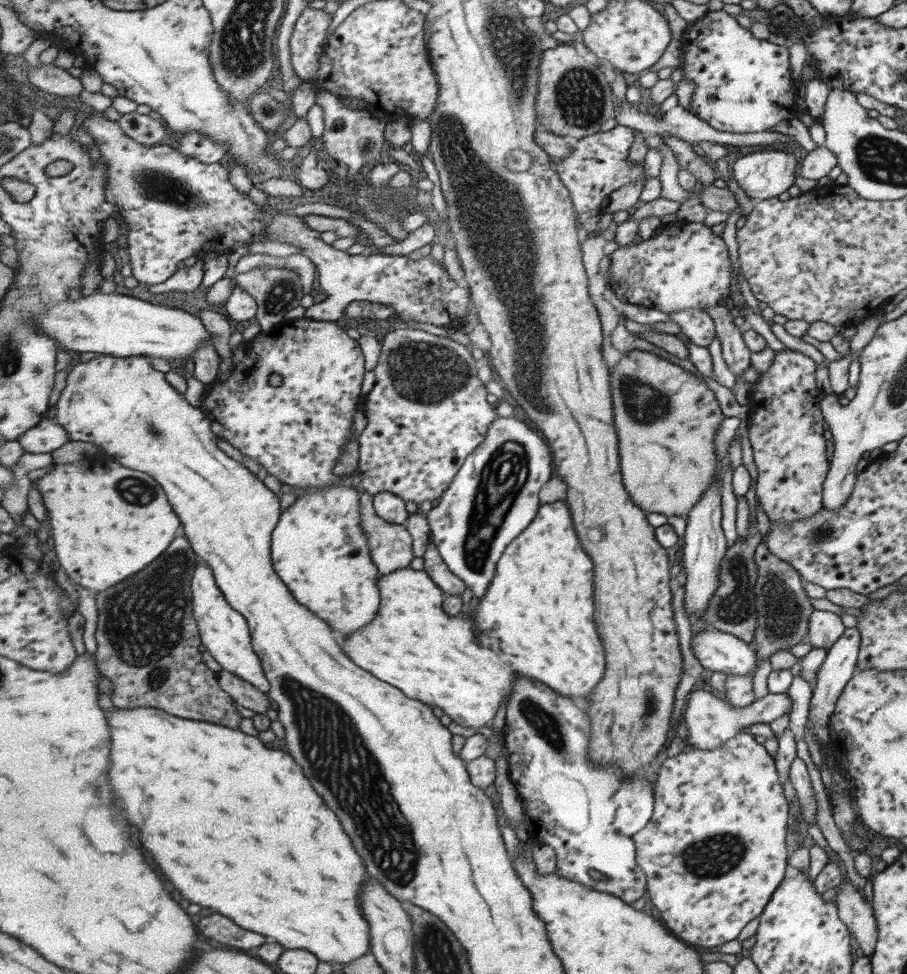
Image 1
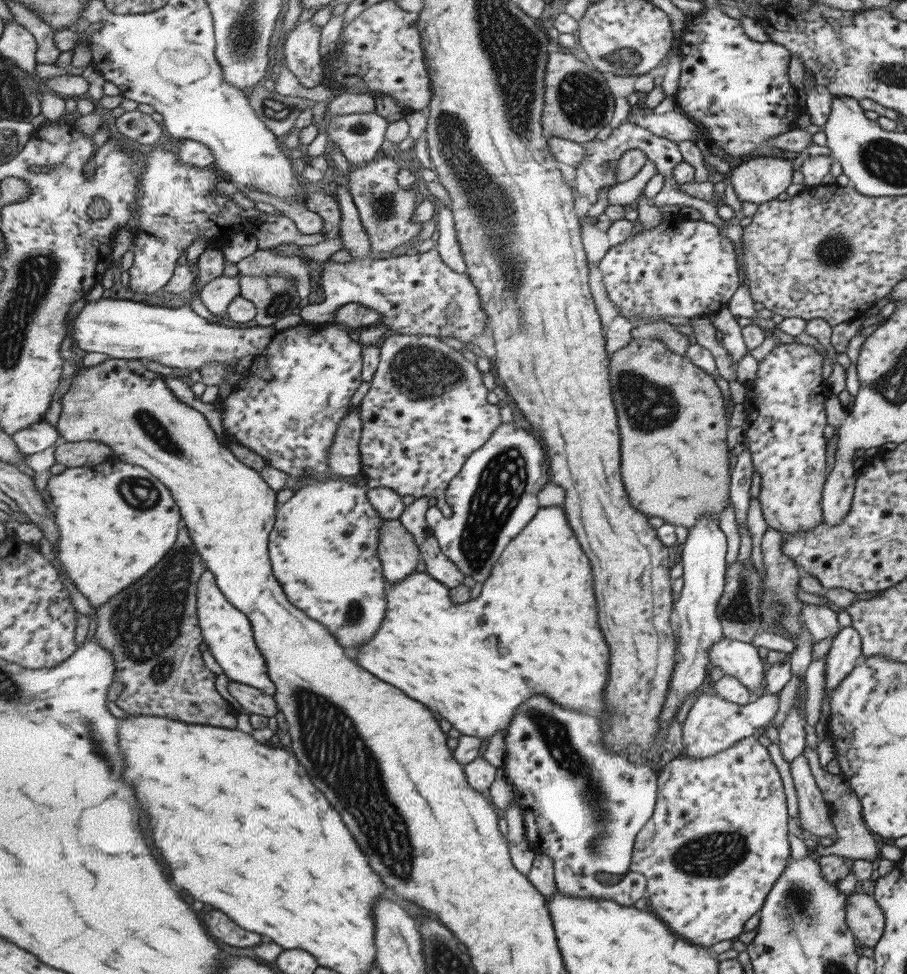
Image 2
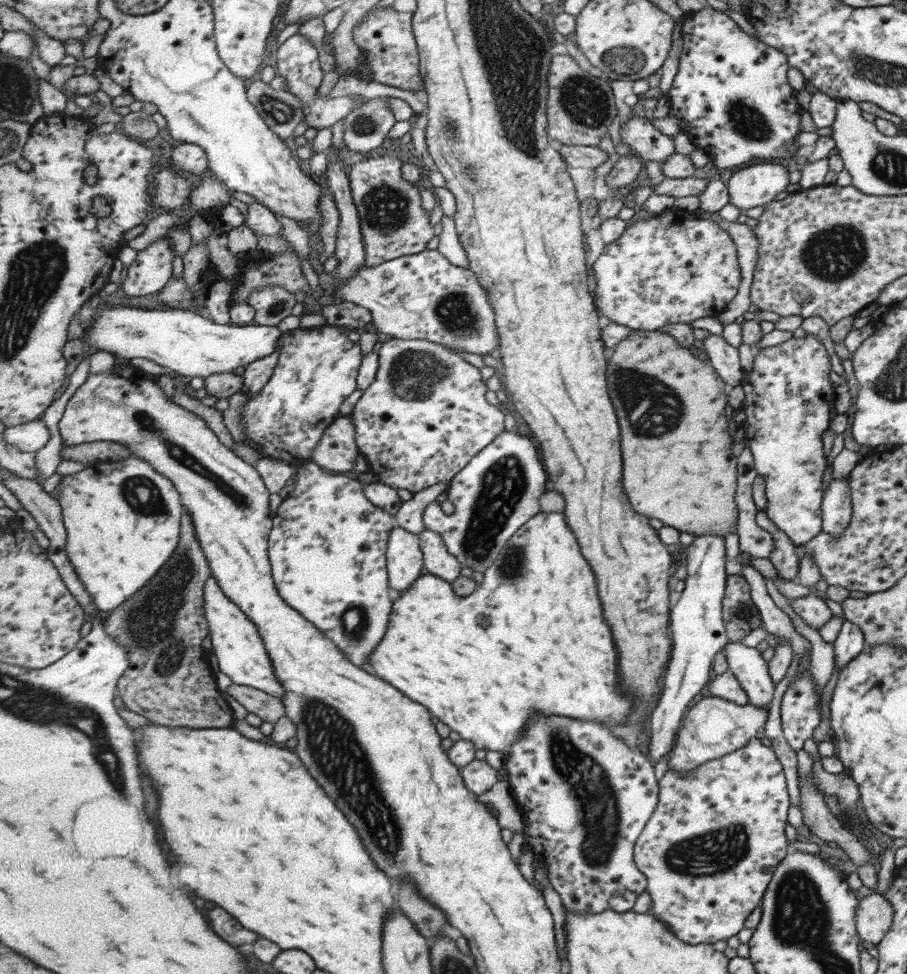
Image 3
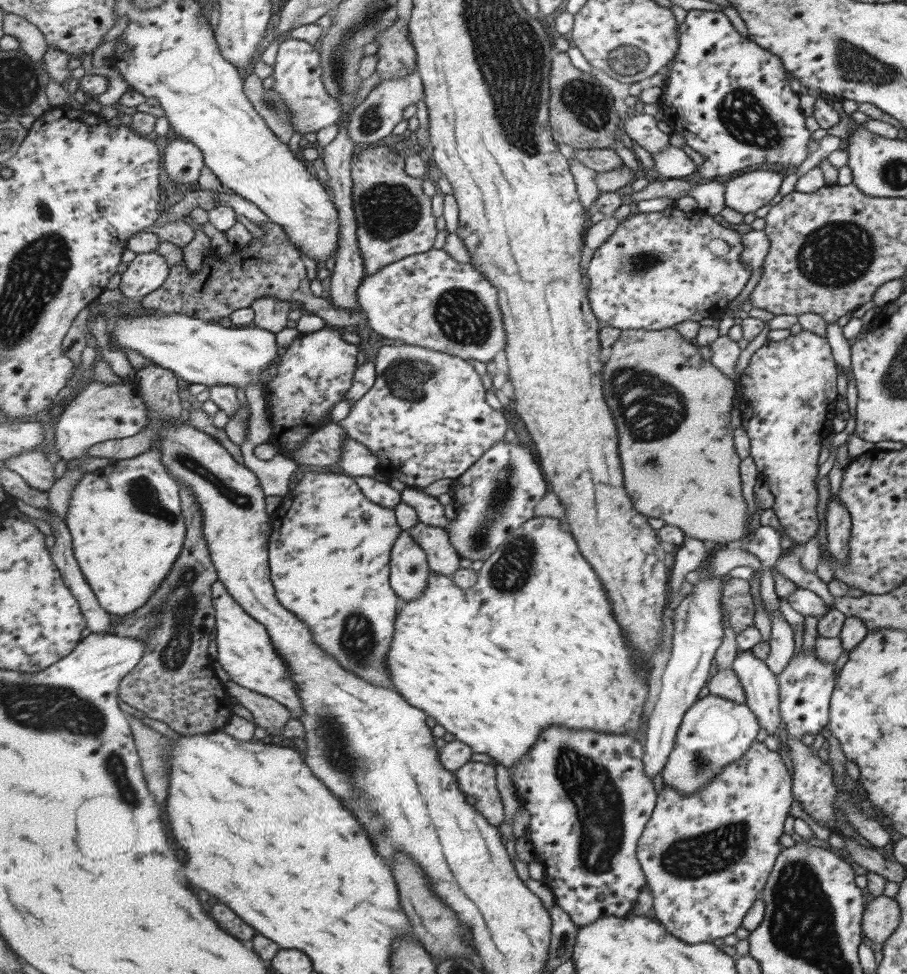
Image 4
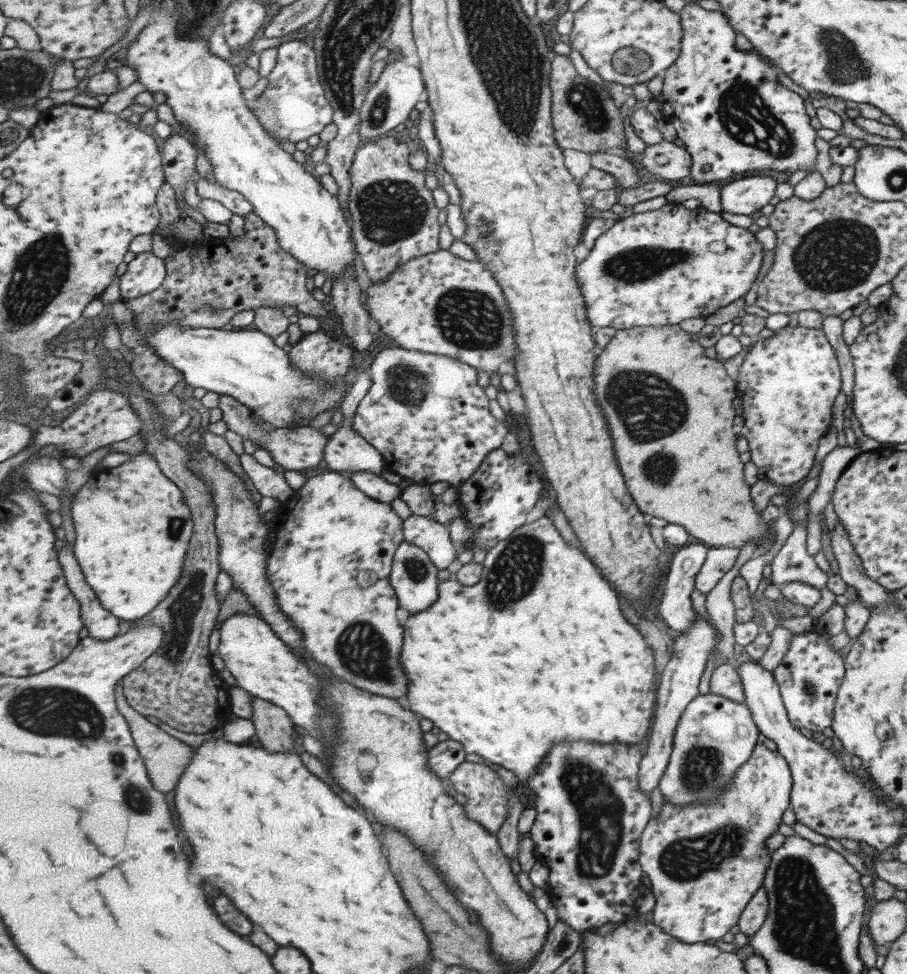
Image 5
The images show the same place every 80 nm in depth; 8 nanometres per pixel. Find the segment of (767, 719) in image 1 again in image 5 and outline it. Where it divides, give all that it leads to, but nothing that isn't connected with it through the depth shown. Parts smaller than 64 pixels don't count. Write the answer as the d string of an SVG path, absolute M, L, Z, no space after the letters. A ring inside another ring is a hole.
M713 693L695 696L677 719L668 763L658 780L664 802L686 805L712 801L728 785L736 768L750 757L757 734L749 709L743 703Z

